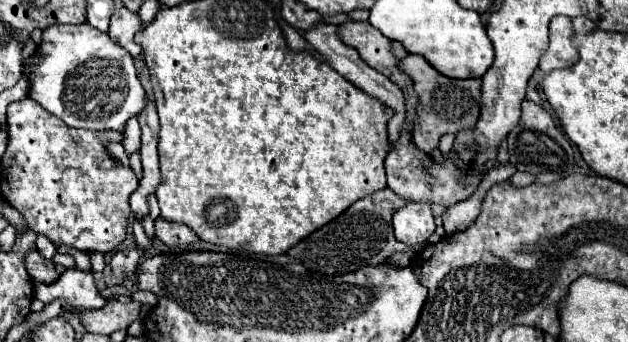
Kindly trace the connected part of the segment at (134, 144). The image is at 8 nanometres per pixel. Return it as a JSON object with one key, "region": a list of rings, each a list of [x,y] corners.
{"region":[[[131,117],[131,121],[127,123],[127,129],[125,129],[125,153],[131,155],[139,149],[141,149],[141,129],[137,123],[137,117]]]}

